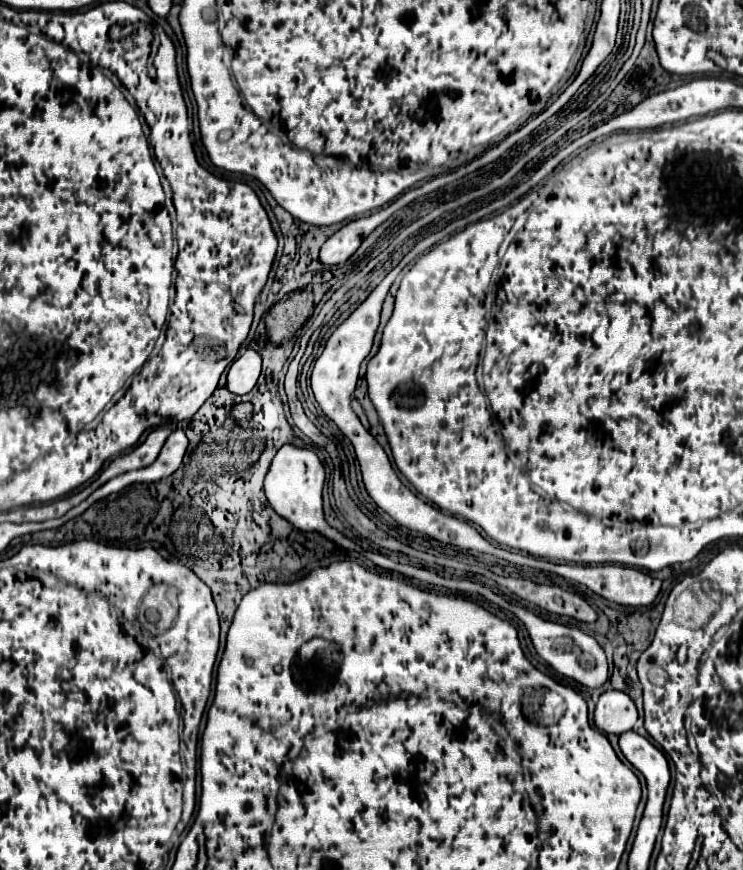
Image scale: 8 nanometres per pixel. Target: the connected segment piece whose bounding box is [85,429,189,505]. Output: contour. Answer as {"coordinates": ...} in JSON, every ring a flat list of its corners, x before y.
{"coordinates":[[181,429,173,431,167,437,167,443,163,445,163,451,155,459,155,463,151,463,151,467,143,467,139,471,127,471,127,473,111,479,111,481,107,481,95,493,91,493,89,499,85,499,85,503,93,505,95,501,104,499,111,493,117,493,131,483,153,483,153,481,159,481,163,477,169,477,171,473,175,473,179,469,179,465,185,457,185,451,187,451,187,443,189,441]]}

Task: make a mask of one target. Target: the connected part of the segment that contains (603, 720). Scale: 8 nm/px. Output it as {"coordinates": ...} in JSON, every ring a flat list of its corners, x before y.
{"coordinates":[[605,691,597,701,593,721,599,731,621,735,633,729,637,721,635,703,623,691]]}

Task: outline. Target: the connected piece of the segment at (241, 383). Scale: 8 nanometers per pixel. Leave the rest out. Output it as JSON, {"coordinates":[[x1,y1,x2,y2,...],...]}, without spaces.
{"coordinates":[[253,349,243,351,243,355,231,365,227,373,227,389,233,395,247,395,261,373,261,355]]}

